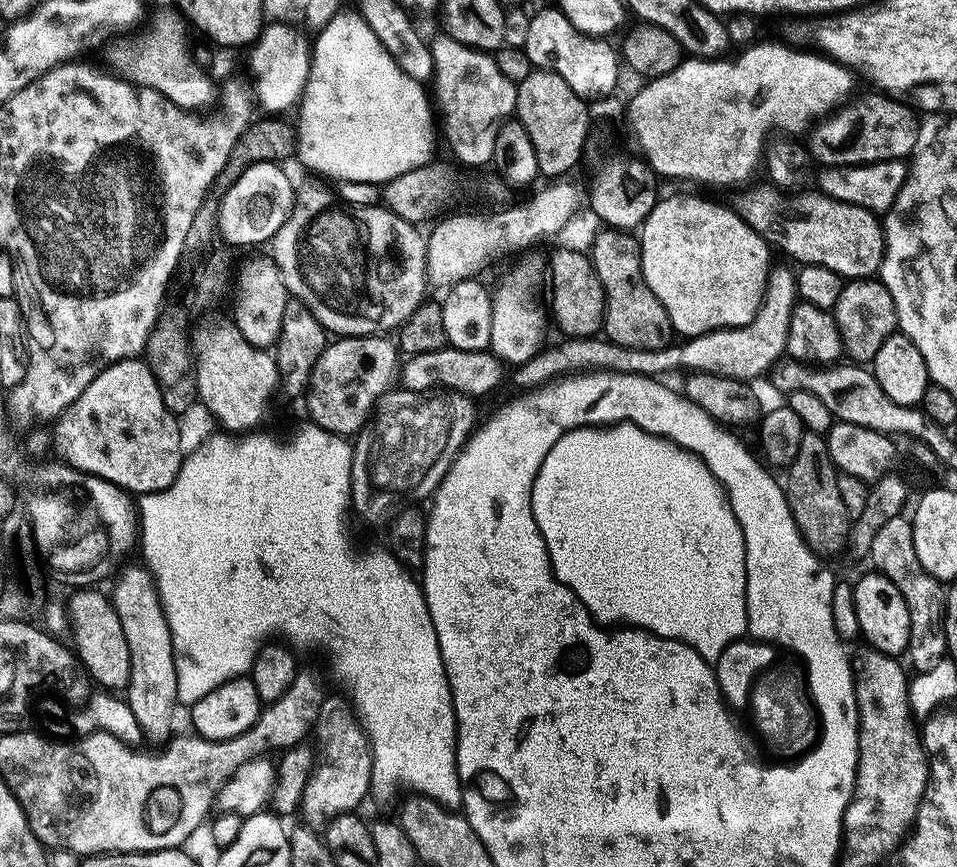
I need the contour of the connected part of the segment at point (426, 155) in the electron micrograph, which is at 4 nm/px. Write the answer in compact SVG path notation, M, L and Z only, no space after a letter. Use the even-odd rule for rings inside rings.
M339 10L315 38L316 44L314 40L310 48L308 81L304 83L304 95L298 105L300 125L297 123L294 128L295 159L300 159L312 171L309 173L329 176L324 177L329 181L377 186L383 186L415 168L425 167L432 156L434 114L430 100L428 104L420 89L421 81L400 69L359 11Z

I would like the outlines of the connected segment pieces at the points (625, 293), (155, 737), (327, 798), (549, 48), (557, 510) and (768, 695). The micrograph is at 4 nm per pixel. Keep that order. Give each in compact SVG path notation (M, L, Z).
M605 227L592 240L592 265L604 291L603 335L618 346L634 350L662 351L674 340L672 323L654 290L646 286L640 261L640 242L631 231Z
M143 565L125 567L112 593L112 601L130 649L130 678L126 702L140 726L140 734L157 748L173 737L174 706L177 707L177 672L173 662L172 635L165 620L153 573Z
M336 696L325 697L320 704L319 714L314 725L314 737L320 748L323 765L315 769L303 788L303 798L300 800L300 814L303 814L303 823L312 831L323 831L333 816L343 815L353 811L364 798L368 796L372 781L372 754L367 737L357 723L353 722L353 713L347 708L347 701Z
M556 6L531 13L530 30L526 33L524 53L530 58L533 69L556 72L574 94L585 98L608 98L616 88L616 79L622 72L618 52L604 38L588 36L573 26L566 14Z
M616 427L616 436L612 436L612 432L601 430L600 440L592 440L588 432L584 432L584 436L575 436L572 432L562 434L562 438L558 438L554 446L550 446L550 454L546 454L536 475L532 487L532 513L535 520L540 520L538 530L548 551L550 566L556 564L552 573L558 578L558 582L565 584L580 599L581 606L595 623L601 626L639 628L642 632L652 632L656 636L676 640L690 646L703 660L709 662L717 661L728 646L747 633L746 546L742 526L730 506L728 493L720 485L718 478L714 478L712 471L704 465L704 461L694 453L678 447L671 440L654 434L644 436L642 430L632 427Z
M799 663L780 664L770 666L754 680L748 711L763 746L776 756L774 758L792 760L812 750L820 730L815 707L808 693L805 669Z

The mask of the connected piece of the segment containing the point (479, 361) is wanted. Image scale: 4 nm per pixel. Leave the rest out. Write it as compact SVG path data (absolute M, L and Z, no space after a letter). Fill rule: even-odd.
M445 346L442 351L430 351L407 357L399 367L398 380L401 387L415 392L431 391L437 386L477 398L492 391L504 378L505 363L490 350L460 351Z

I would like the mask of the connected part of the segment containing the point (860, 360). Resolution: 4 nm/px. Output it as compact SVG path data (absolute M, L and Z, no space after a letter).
M876 278L849 279L842 294L838 294L838 302L830 311L840 335L843 355L859 366L871 365L882 342L886 342L886 338L890 338L898 328L894 298L890 298L890 290L886 290L886 286Z

